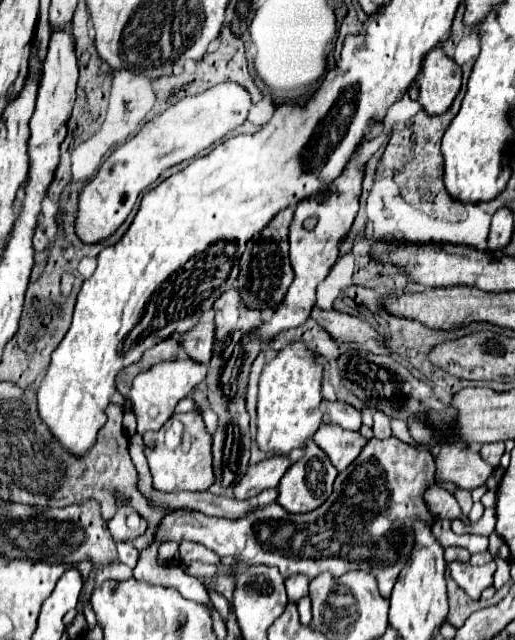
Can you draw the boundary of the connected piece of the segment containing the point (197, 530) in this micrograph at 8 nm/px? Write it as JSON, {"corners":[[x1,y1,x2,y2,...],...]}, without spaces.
{"corners":[[395,436,387,440,371,438,361,450,361,456,339,472,333,494,313,512,291,514,273,502,239,520,201,516,201,512,165,514,155,526,157,540,139,552,133,577,149,584,173,586,183,598,209,606,211,600,200,580,186,574,181,567,157,563,157,550,163,542,181,544,183,540,193,540,205,544,219,556,233,556,235,560,245,560,245,564,275,566,285,578,301,572,309,578,315,578,321,572,329,572,337,578,351,568,359,568,373,574,379,582,381,596,389,598,393,584,413,550,413,522,433,524,433,516,423,500,425,490,433,484,435,464,429,450,413,448]]}

